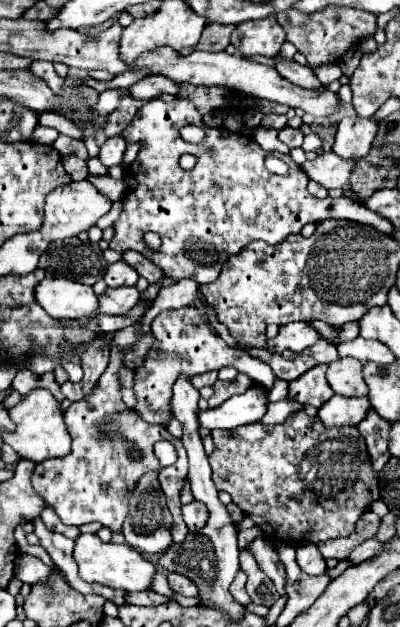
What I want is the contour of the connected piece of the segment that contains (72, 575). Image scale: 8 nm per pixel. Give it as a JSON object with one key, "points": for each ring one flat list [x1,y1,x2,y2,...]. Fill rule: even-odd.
{"points":[[40,517,32,519,32,525,34,525,34,535,40,539,40,545,48,551,54,565,60,567,60,571,68,577,68,583,76,591,80,591,80,593,98,593,98,595,104,595,106,599,114,601,116,605,122,605,122,591,108,589,104,585,92,585,92,583,86,583,84,579,80,579,78,569,76,569,76,561,72,559,72,549,74,549,72,539,48,529]]}

